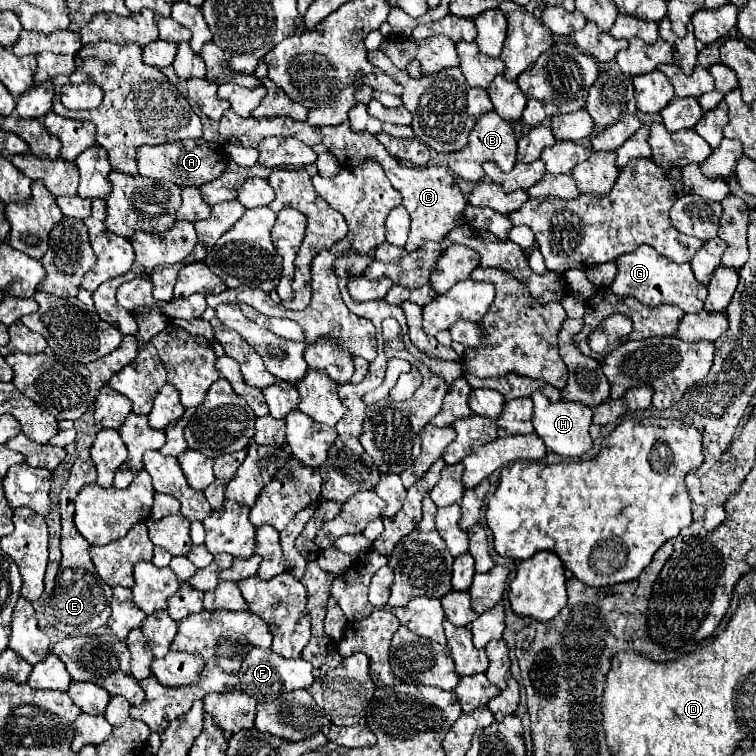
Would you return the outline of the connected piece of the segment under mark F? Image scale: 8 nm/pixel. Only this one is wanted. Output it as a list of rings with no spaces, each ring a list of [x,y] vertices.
[[[252,649],[240,667],[240,687],[256,697],[258,701],[276,701],[276,697],[290,693],[294,689],[308,689],[314,683],[312,665],[304,659],[286,659],[276,655],[272,649]]]

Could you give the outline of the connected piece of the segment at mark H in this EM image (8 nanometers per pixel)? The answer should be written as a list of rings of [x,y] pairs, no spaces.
[[[540,391],[532,393],[534,401],[534,413],[532,413],[532,427],[534,433],[544,441],[548,451],[554,451],[564,457],[582,457],[588,449],[592,449],[590,439],[590,423],[592,423],[592,409],[584,403],[568,403],[568,401],[556,401],[550,403],[548,397],[544,397]]]

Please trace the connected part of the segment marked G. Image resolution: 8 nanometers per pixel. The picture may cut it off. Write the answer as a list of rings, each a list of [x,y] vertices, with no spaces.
[[[642,245],[632,253],[620,255],[616,263],[618,263],[618,275],[612,283],[612,291],[616,295],[622,295],[622,297],[632,295],[648,307],[670,303],[670,305],[678,305],[686,313],[698,313],[704,309],[706,285],[700,285],[700,281],[696,281],[690,263],[678,265],[672,259],[656,253],[656,249],[652,249],[650,245]]]

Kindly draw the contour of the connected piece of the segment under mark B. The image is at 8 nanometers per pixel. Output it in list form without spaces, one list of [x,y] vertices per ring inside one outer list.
[[[486,113],[484,117],[480,117],[476,121],[476,127],[472,129],[470,137],[468,137],[468,145],[460,151],[452,151],[448,155],[448,167],[458,175],[464,177],[468,181],[480,181],[484,177],[482,171],[482,163],[484,161],[496,161],[500,169],[512,169],[512,165],[516,163],[516,139],[514,139],[514,127],[512,123],[504,121],[500,115]]]

